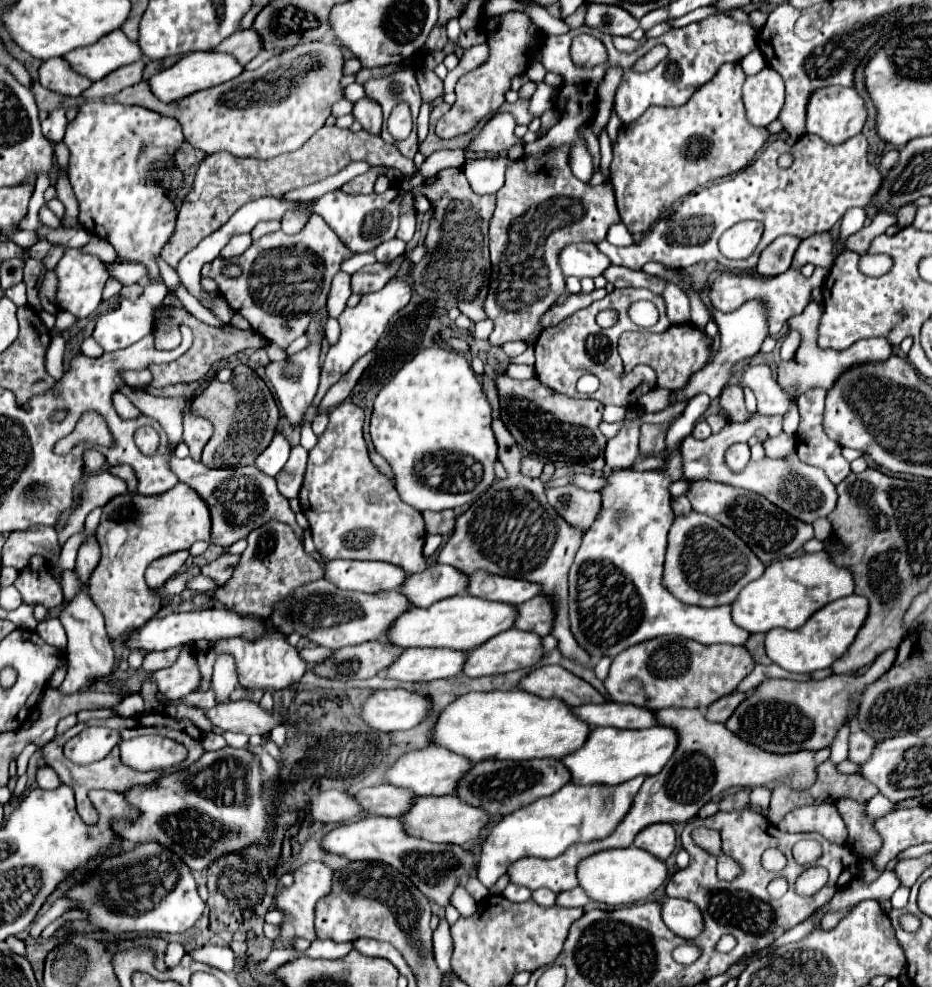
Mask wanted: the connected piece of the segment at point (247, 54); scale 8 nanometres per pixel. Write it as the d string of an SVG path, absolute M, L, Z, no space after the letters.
M246 29L246 31L236 31L232 33L230 37L226 37L218 47L216 51L220 53L230 53L238 63L246 65L250 59L254 59L260 51L262 51L262 45L258 41L258 35L252 31L252 29Z

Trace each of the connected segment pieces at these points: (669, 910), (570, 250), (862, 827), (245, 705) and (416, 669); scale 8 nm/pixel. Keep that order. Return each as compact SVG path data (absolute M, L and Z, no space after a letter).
M662 895L658 903L660 903L664 923L676 935L684 939L694 939L702 931L702 913L694 903L684 899L674 899L668 895Z
M574 243L562 249L560 265L564 275L574 275L578 279L582 277L598 277L602 275L612 263L610 259L592 243Z
M838 799L836 807L840 817L846 821L846 827L850 833L848 837L850 847L862 855L876 853L876 849L882 845L882 839L878 837L878 833L874 833L874 827L872 827L874 821L866 817L864 805L850 799Z
M228 701L226 705L206 709L204 715L214 727L246 735L262 735L282 721L276 711L266 713L254 701Z
M406 649L400 653L400 657L386 669L388 679L398 679L398 681L434 681L434 679L446 679L462 673L462 651L454 649Z

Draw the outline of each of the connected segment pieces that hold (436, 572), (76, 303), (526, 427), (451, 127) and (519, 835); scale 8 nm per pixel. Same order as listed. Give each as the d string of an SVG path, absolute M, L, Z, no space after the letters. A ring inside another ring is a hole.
M428 565L422 573L408 575L400 593L414 607L430 607L434 601L466 593L466 575L450 565Z
M66 249L64 257L60 259L60 263L56 267L56 275L60 279L58 295L56 295L60 309L70 311L76 319L84 319L90 313L94 313L94 309L102 301L102 289L104 289L104 283L108 279L108 271L100 263L100 259L96 255L82 253L80 249Z
M506 373L496 375L496 389L500 397L500 409L502 409L502 421L506 429L512 433L516 443L524 447L530 453L538 453L546 457L548 461L564 461L564 463L580 463L590 467L592 471L604 469L604 449L606 449L606 437L600 433L598 425L602 423L602 409L604 405L590 399L572 399L566 395L558 395L552 389L546 389L536 377L532 379L512 379Z
M512 11L512 13L504 13L500 19L500 29L496 35L488 37L488 45L490 45L490 57L488 61L462 75L456 83L456 103L450 107L450 111L438 121L436 125L436 135L442 139L452 139L460 133L470 131L482 117L496 113L500 109L500 105L506 101L504 93L510 89L510 79L518 73L526 71L526 61L528 57L538 49L540 43L540 35L538 35L538 27L534 25L534 21L520 11Z
M634 777L622 785L614 787L594 787L594 785L564 785L558 793L540 797L532 805L526 805L506 817L498 825L490 829L484 843L480 845L478 865L476 865L476 877L482 885L490 887L498 881L500 875L506 873L506 869L522 859L522 857L540 857L540 859L554 859L560 853L564 853L572 843L578 841L594 841L606 837L606 833L614 831L614 825L622 821L624 813L630 809L634 793L638 793L644 777ZM606 793L614 793L614 801L610 801L610 809L602 809L602 801L606 799Z

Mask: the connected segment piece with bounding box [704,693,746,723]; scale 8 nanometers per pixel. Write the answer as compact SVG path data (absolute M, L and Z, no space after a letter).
M738 693L738 695L726 695L722 699L718 699L714 705L708 707L706 711L706 721L714 721L714 723L724 723L730 713L734 713L734 709L738 707L738 703L742 703L746 699L746 693Z

